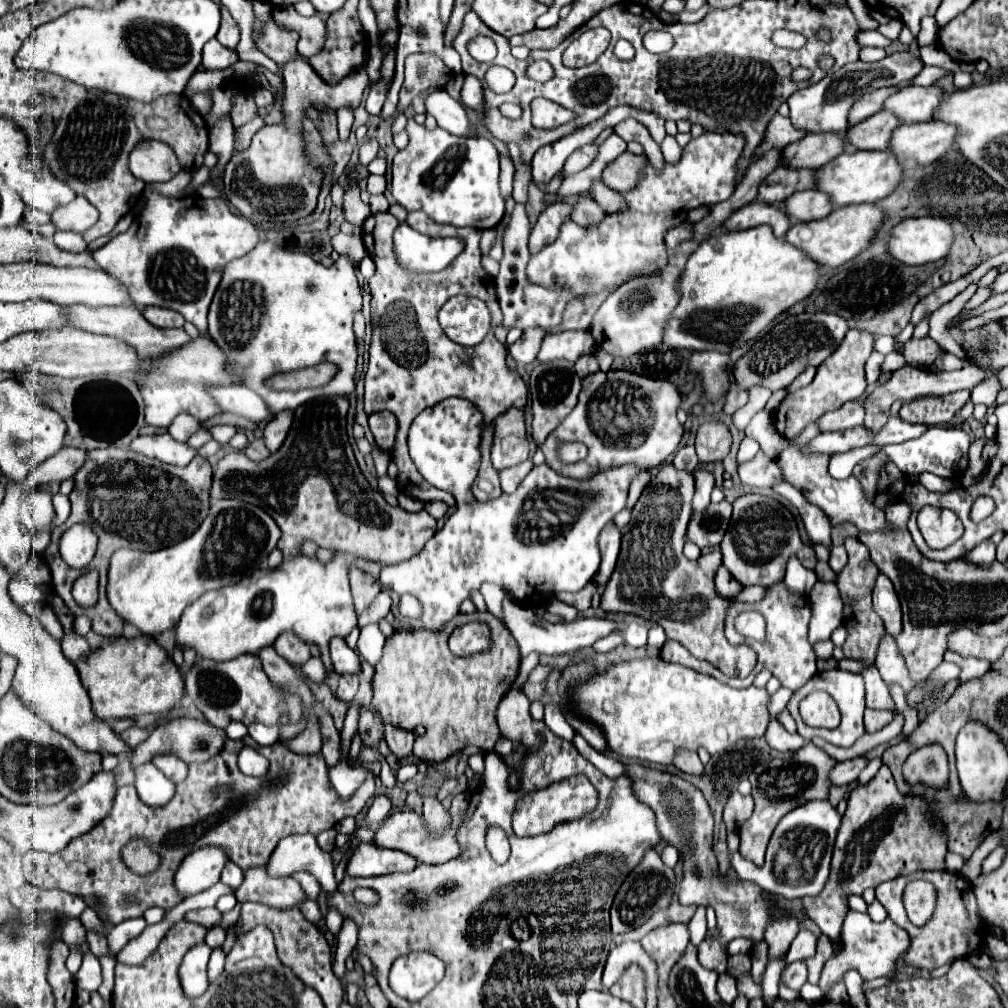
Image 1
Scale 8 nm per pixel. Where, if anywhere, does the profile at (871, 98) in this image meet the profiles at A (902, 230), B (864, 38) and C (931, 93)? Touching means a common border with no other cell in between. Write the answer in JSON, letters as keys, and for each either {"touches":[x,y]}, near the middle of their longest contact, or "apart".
{"A":"apart","B":"apart","C":{"touches":[888,96]}}

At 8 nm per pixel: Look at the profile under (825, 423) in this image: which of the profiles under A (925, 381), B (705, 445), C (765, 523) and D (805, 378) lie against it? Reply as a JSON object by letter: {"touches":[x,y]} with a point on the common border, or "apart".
{"A":{"touches":[864,412]},"B":"apart","C":"apart","D":"apart"}

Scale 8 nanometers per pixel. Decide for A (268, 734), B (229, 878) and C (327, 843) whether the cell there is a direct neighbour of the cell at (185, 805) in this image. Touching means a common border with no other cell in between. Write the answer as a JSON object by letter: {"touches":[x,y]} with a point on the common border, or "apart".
{"A":{"touches":[258,743]},"B":{"touches":[237,864]},"C":{"touches":[324,831]}}

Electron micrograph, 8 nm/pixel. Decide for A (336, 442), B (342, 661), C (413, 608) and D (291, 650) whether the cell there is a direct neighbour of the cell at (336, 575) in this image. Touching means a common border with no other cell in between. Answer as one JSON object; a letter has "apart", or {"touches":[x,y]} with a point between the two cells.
{"A":{"touches":[293,558]},"B":{"touches":[333,638]},"C":"apart","D":{"touches":[294,634]}}

